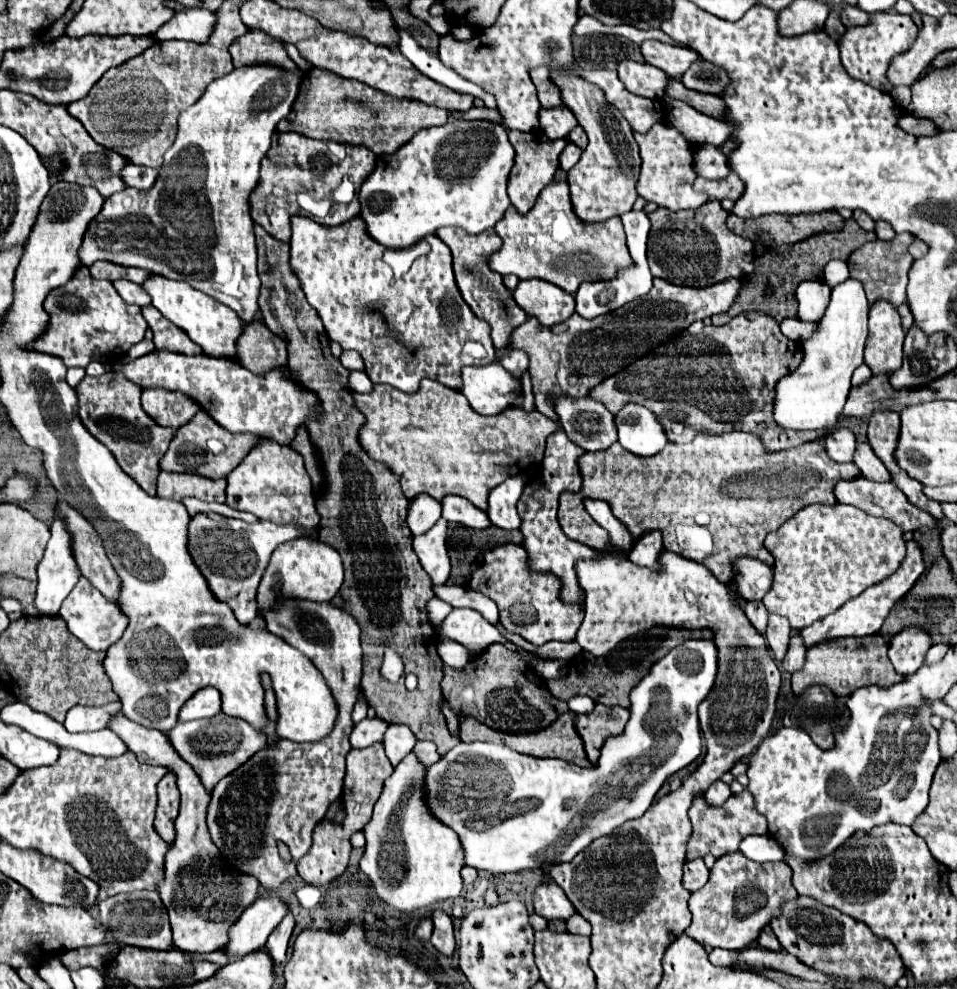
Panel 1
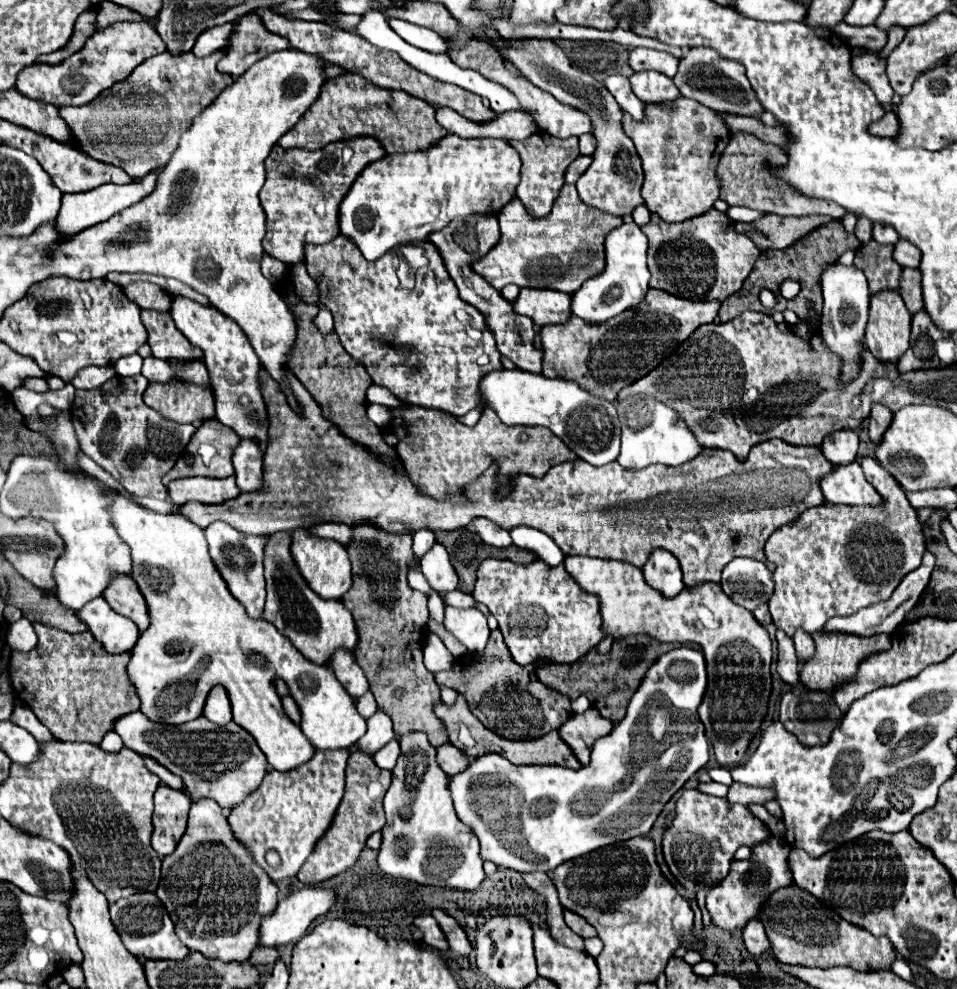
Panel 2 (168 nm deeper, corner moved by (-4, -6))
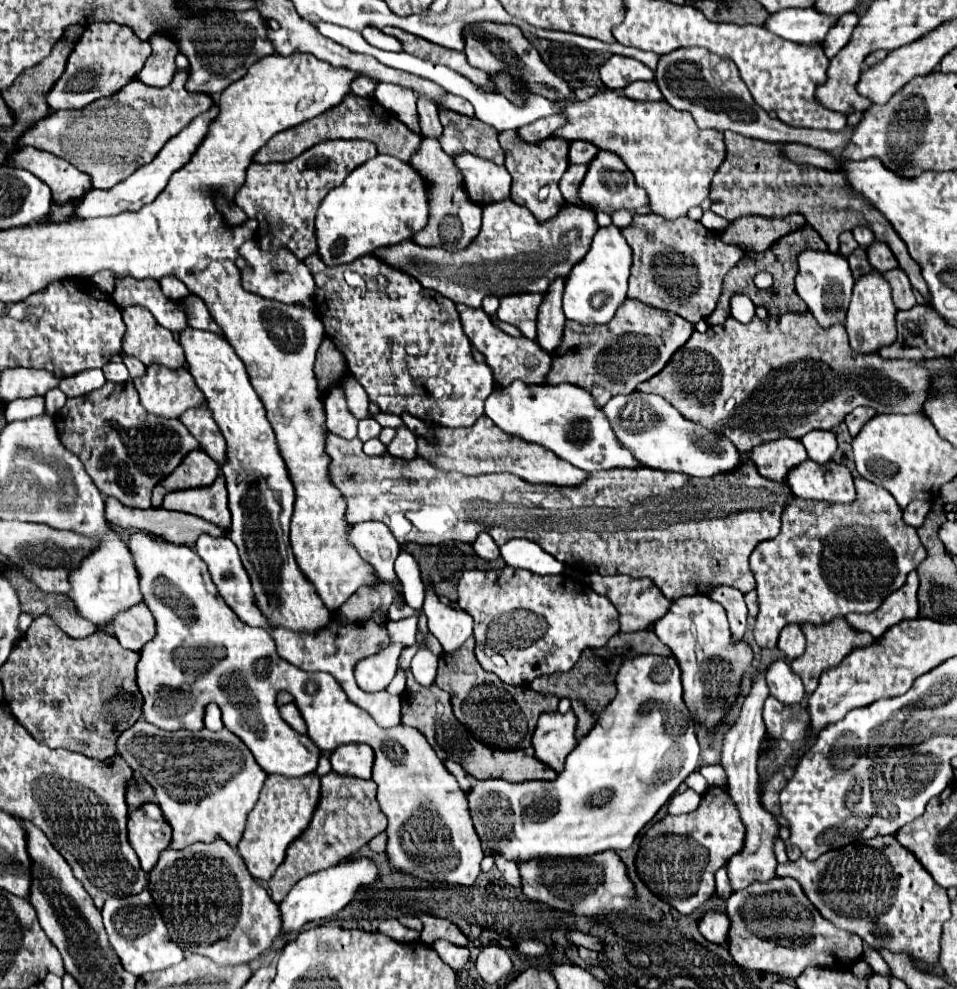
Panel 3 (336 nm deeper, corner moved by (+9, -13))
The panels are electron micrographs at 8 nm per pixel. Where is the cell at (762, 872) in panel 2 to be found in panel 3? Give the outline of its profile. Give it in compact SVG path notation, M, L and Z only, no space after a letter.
M761 674L755 680L749 696L743 702L739 720L725 734L725 744L723 744L721 766L723 766L723 770L727 772L727 778L729 778L729 796L733 798L733 802L735 802L739 814L741 814L741 820L747 828L745 844L743 844L741 852L737 852L727 862L727 876L729 876L729 884L731 884L733 892L751 886L753 882L765 882L765 880L775 878L777 860L775 860L775 854L773 854L773 838L779 832L779 822L775 820L773 814L767 814L767 810L761 806L759 792L757 792L757 778L759 778L759 772L757 772L759 752L757 750L759 750L759 742L763 740L763 734L767 734L763 714L761 714L763 702L767 700L767 696L769 696L769 690L767 690L767 684L765 684L765 676Z

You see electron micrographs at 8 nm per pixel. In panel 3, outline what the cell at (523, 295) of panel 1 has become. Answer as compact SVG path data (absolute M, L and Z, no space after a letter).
M513 294L503 296L497 318L517 326L525 338L535 340L537 336L537 314L543 302L543 294Z

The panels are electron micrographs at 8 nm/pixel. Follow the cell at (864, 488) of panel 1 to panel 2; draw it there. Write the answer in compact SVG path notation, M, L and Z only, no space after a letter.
M858 461L834 467L828 475L824 475L824 479L820 479L820 489L828 503L874 507L882 501L876 489L866 481Z

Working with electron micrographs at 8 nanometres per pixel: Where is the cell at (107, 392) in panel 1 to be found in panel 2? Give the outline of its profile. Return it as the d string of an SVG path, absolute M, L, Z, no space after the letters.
M144 375L116 377L114 381L104 383L100 389L76 391L76 399L70 407L70 413L72 413L72 423L74 423L80 449L92 461L96 461L108 473L112 473L124 485L128 493L138 495L138 497L166 499L166 487L162 485L162 477L174 467L176 459L184 453L196 427L190 423L172 423L170 419L164 419L160 413L156 413L156 423L154 423L152 409L146 407L142 401L142 393L146 391L146 387L148 387L148 379L144 379Z

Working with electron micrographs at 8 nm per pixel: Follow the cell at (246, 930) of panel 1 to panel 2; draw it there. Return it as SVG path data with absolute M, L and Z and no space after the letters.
M304 887L288 897L284 897L278 903L278 909L272 915L262 919L260 947L280 947L280 945L286 945L290 941L298 941L306 933L310 923L316 917L326 915L334 905L336 905L336 893L332 889L322 889L322 887Z

